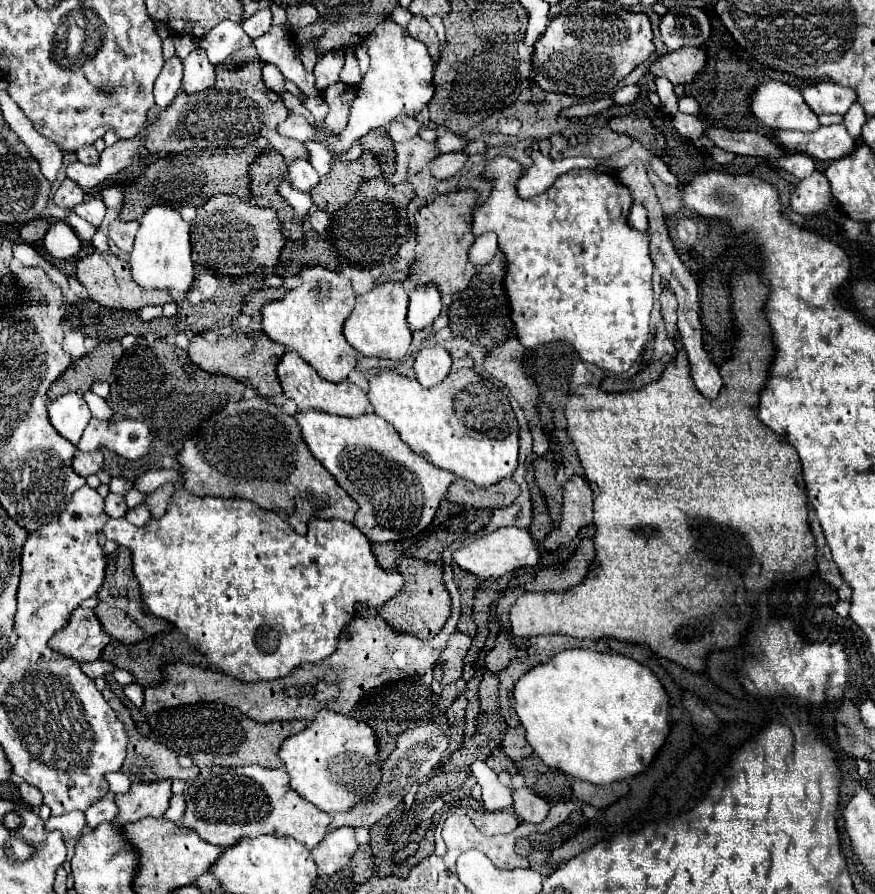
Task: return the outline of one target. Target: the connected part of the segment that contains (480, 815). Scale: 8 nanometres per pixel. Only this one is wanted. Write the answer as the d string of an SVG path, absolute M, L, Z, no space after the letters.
M468 811L470 819L474 821L474 825L478 827L480 833L484 835L498 835L498 833L510 833L516 829L518 825L518 819L516 815L512 813L504 813L504 811L496 811L496 813L490 813L490 811Z

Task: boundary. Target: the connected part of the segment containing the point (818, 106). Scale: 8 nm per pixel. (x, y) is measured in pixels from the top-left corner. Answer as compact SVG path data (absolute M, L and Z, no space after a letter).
M822 81L816 85L802 87L802 95L816 115L840 113L844 115L856 101L856 93L850 87L834 85L832 81Z

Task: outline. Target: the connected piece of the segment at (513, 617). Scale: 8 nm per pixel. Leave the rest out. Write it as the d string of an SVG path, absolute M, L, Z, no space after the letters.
M738 261L732 269L732 281L730 281L730 289L732 289L732 313L734 313L734 321L736 321L736 329L738 329L738 335L736 335L736 349L738 349L738 355L730 357L728 361L724 361L720 366L720 375L722 376L722 391L718 395L718 399L704 399L696 389L694 389L694 383L690 381L690 375L688 375L688 365L686 365L686 359L680 359L682 355L676 355L676 359L672 363L666 365L664 373L660 375L658 381L654 383L648 383L644 385L642 389L636 389L636 391L622 391L622 393L606 393L598 387L592 387L592 385L580 385L576 389L572 389L566 397L566 405L564 405L564 413L566 413L566 423L568 423L568 435L570 439L574 441L576 445L576 453L578 453L578 459L580 459L580 465L584 469L584 477L594 493L594 527L596 527L596 533L594 533L594 549L596 549L596 559L592 563L592 571L588 571L588 575L582 579L580 585L572 587L570 591L566 593L552 593L552 591L546 591L546 593L522 593L516 603L512 605L510 609L510 625L512 625L512 633L518 635L518 637L532 637L532 635L550 635L550 633L562 633L562 635L570 635L570 637L578 637L578 639L600 639L600 637L614 637L614 639L620 639L620 641L630 641L630 643L644 643L648 645L654 653L658 653L660 657L666 657L690 671L702 671L704 669L704 659L710 651L714 649L724 649L724 647L730 647L730 645L738 645L740 639L742 639L742 633L746 631L748 623L750 623L750 615L752 615L752 609L750 613L746 613L746 605L748 603L754 603L760 593L764 589L768 589L774 581L778 579L792 579L792 577L808 577L816 571L816 563L814 563L814 553L816 553L816 547L814 547L814 537L810 533L810 527L808 527L808 513L806 513L806 489L804 489L804 479L802 479L802 467L800 467L800 457L796 453L794 447L788 445L788 441L780 435L776 435L774 431L770 431L758 417L756 417L756 411L758 411L758 395L760 395L760 389L768 377L768 365L770 365L770 359L772 359L772 333L770 333L770 325L766 321L766 317L762 315L762 305L764 305L764 299L766 299L766 285L760 281L760 277L756 273L746 273L744 275L744 261Z

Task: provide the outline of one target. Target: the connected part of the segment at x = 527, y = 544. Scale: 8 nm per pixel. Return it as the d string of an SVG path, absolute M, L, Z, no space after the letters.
M500 527L492 533L484 533L482 537L476 537L470 545L464 545L460 549L456 549L452 553L454 563L468 571L478 575L480 579L488 579L488 577L500 577L508 571L514 571L518 567L530 567L538 563L538 551L534 547L534 539L528 533L528 529L520 529L520 527Z

